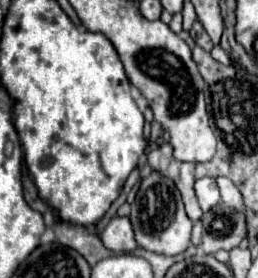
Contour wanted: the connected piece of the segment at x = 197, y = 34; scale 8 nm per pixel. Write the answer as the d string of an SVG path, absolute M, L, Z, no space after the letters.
M194 21L194 25L192 25L192 29L190 29L190 35L192 35L192 39L202 47L202 49L206 49L206 51L212 51L212 41L210 41L210 37L208 37L208 33L206 33L206 29L202 27L202 23L200 21Z

